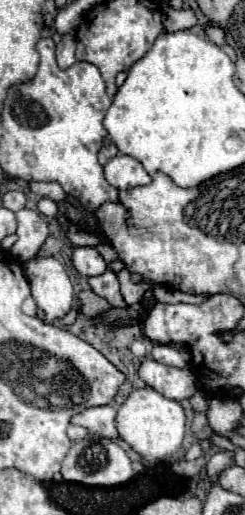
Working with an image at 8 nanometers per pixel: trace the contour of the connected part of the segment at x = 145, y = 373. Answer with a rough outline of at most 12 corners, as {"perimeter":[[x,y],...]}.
{"perimeter":[[146,356],[138,376],[172,400],[194,396],[190,368],[174,368]]}

